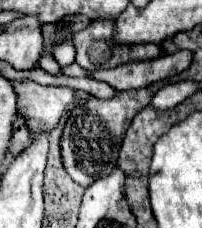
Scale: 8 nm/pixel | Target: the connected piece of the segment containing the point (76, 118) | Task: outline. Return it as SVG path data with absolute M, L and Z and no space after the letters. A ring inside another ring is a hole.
M140 90L118 92L110 100L88 96L88 100L84 100L82 104L70 110L64 130L62 130L62 138L60 138L60 156L62 156L64 170L72 176L74 182L88 188L98 178L104 178L116 170L118 152L122 146L126 128L132 122L134 114L140 112L150 102L148 98L150 96Z

